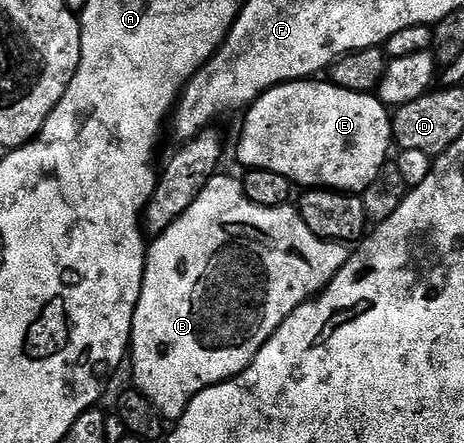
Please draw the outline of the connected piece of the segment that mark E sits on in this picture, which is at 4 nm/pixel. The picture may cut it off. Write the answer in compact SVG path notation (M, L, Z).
M296 81L269 89L246 108L243 132L239 135L239 159L244 168L273 169L303 189L330 189L362 193L388 166L387 154L393 151L392 112L378 94L353 93L330 81Z

